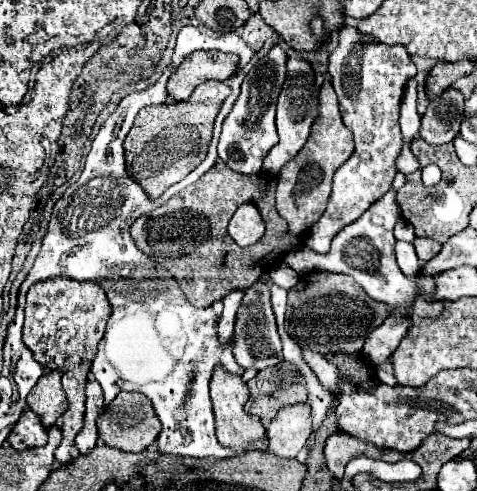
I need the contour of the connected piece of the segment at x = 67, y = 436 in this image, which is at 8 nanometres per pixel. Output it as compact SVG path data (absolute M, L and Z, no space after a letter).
M56 277L30 287L26 295L24 313L24 345L32 351L34 359L44 369L62 371L62 389L68 399L68 409L62 415L62 441L54 455L58 463L70 463L70 449L74 445L74 437L84 425L84 383L88 379L92 357L96 355L98 339L102 339L106 321L110 317L110 303L100 285L96 283L76 283L66 277Z

